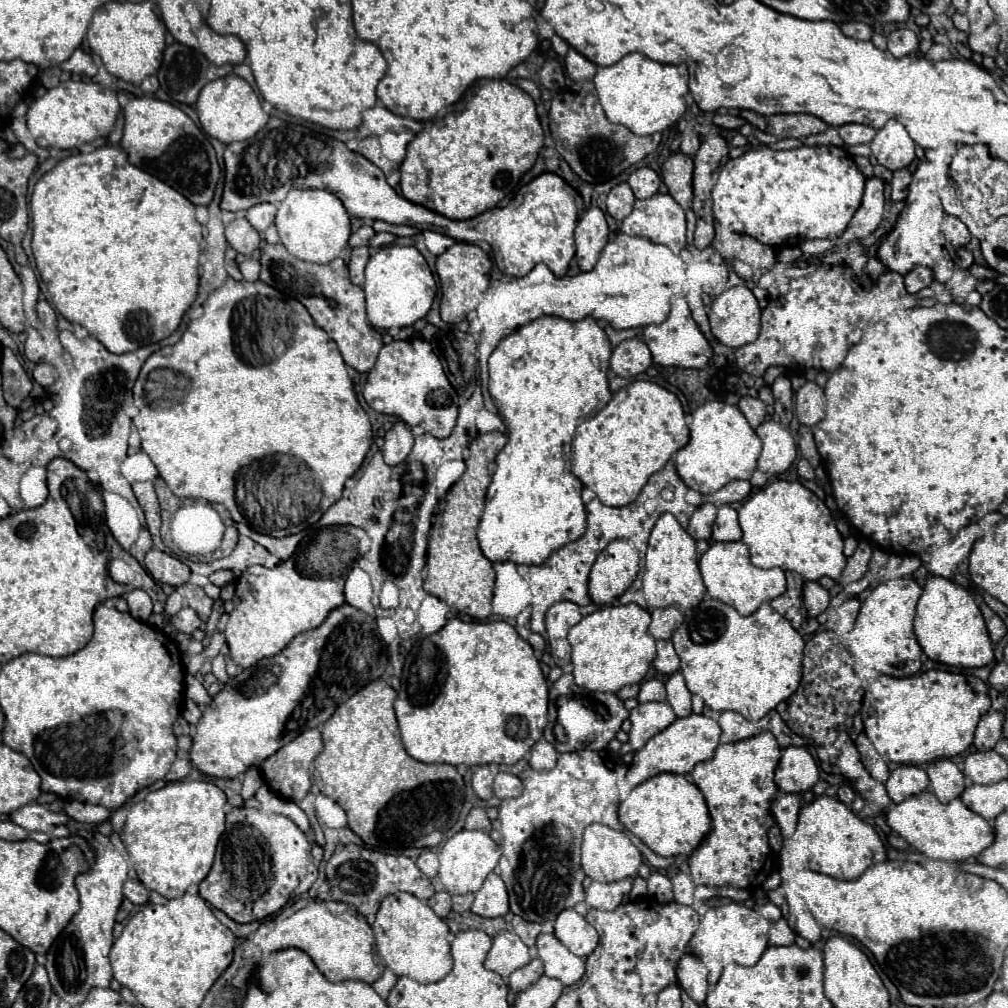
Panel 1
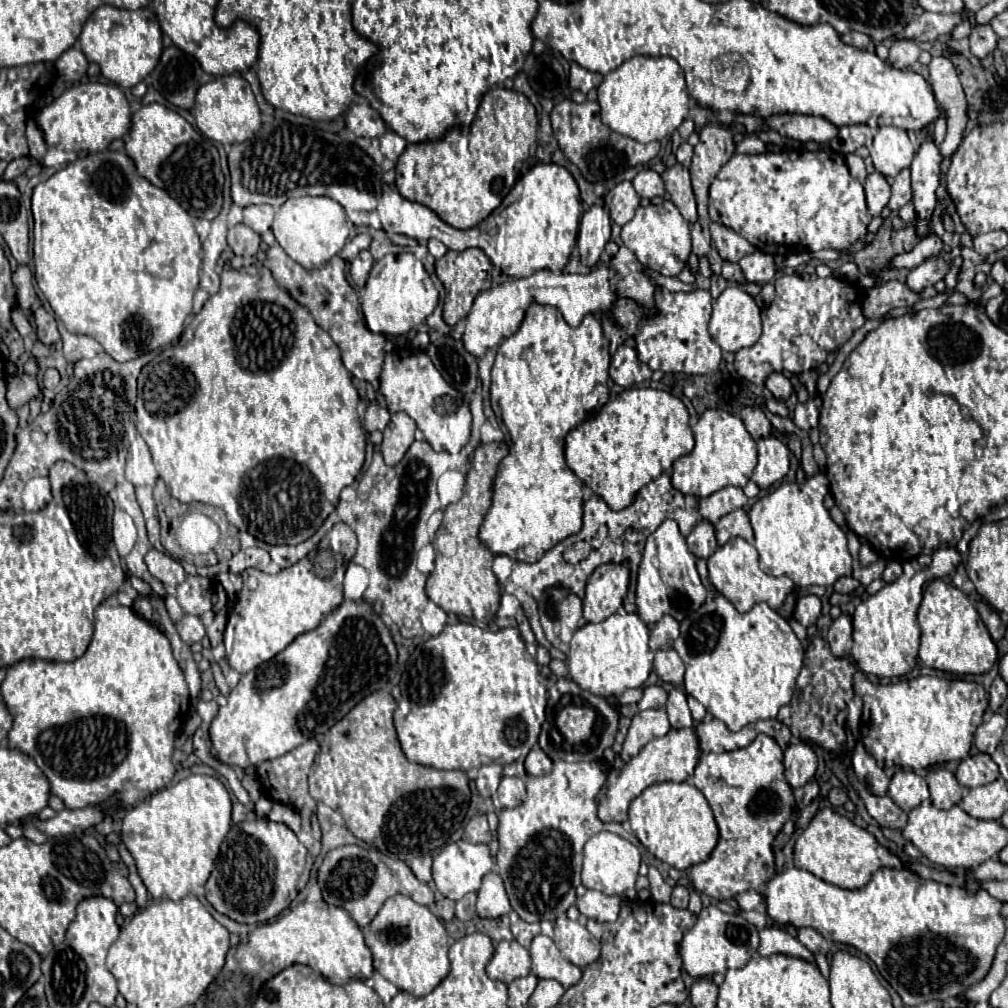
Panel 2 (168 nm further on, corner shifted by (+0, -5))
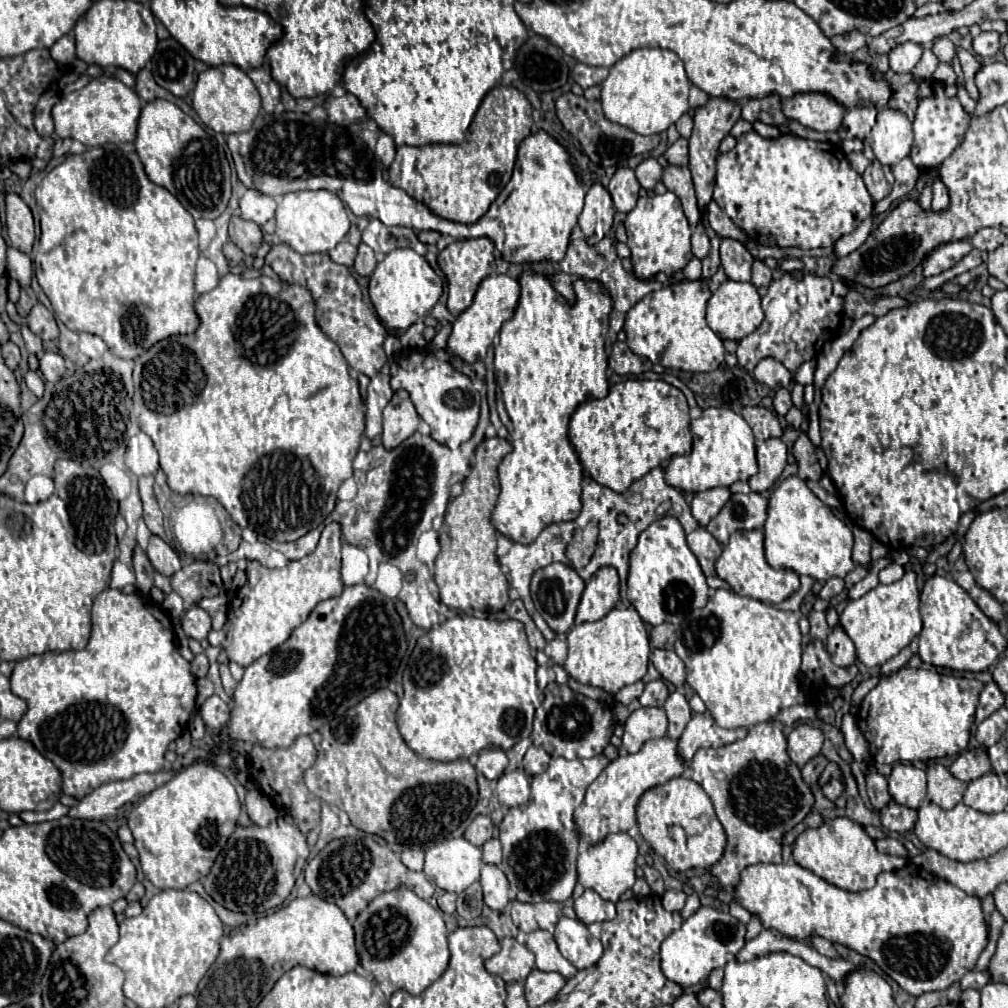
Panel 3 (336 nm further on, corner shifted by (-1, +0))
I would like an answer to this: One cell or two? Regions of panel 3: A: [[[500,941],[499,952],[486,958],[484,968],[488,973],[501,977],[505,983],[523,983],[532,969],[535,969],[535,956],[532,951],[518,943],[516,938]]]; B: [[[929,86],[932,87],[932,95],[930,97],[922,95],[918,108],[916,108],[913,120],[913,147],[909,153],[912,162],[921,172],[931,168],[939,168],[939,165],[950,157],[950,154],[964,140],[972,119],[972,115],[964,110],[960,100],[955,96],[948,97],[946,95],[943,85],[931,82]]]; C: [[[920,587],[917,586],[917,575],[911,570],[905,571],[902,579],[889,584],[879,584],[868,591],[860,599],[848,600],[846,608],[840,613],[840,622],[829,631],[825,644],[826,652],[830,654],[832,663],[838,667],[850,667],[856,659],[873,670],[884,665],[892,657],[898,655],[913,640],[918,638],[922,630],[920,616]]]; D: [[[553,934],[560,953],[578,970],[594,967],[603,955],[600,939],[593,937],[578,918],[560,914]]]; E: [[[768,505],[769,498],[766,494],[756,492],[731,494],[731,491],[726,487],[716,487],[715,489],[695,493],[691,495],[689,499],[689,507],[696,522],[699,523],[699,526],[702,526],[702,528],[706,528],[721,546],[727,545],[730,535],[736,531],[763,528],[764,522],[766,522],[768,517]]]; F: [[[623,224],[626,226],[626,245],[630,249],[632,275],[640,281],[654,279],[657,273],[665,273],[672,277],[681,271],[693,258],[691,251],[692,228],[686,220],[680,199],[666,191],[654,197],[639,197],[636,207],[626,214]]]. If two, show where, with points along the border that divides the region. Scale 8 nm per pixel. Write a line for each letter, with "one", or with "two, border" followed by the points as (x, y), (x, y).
A: one
B: one
C: two, border (839, 623), (843, 632), (851, 640), (857, 658)
D: one
E: two, border (731, 494), (705, 525), (706, 527)
F: one

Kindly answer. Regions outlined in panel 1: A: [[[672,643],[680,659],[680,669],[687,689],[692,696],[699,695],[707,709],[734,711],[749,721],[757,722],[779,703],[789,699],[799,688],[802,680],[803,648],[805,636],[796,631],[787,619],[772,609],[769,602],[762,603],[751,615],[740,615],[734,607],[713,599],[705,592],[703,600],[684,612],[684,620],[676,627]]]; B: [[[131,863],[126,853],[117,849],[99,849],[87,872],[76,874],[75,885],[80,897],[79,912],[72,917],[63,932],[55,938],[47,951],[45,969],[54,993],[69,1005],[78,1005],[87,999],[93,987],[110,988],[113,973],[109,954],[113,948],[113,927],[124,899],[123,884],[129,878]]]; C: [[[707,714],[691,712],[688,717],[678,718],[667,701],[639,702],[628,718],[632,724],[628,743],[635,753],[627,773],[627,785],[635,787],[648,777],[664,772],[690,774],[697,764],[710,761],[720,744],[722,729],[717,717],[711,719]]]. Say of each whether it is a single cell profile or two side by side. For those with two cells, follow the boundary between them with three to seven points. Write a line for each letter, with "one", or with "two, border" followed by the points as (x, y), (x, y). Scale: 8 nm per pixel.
A: one
B: one
C: two, border (677, 718), (656, 734), (635, 752)

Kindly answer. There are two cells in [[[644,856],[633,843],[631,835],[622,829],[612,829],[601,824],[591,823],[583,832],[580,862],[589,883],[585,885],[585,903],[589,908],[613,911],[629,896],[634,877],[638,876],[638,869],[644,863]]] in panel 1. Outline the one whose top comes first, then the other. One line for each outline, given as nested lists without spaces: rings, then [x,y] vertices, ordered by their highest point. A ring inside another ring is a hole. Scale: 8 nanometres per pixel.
[[[601,822],[591,823],[585,828],[580,862],[589,881],[611,882],[629,877],[634,878],[638,876],[638,869],[644,861],[644,856],[637,849],[628,832],[622,829],[612,829]]]
[[[629,877],[620,881],[592,882],[585,885],[585,903],[589,908],[613,911],[629,896],[634,878]]]

